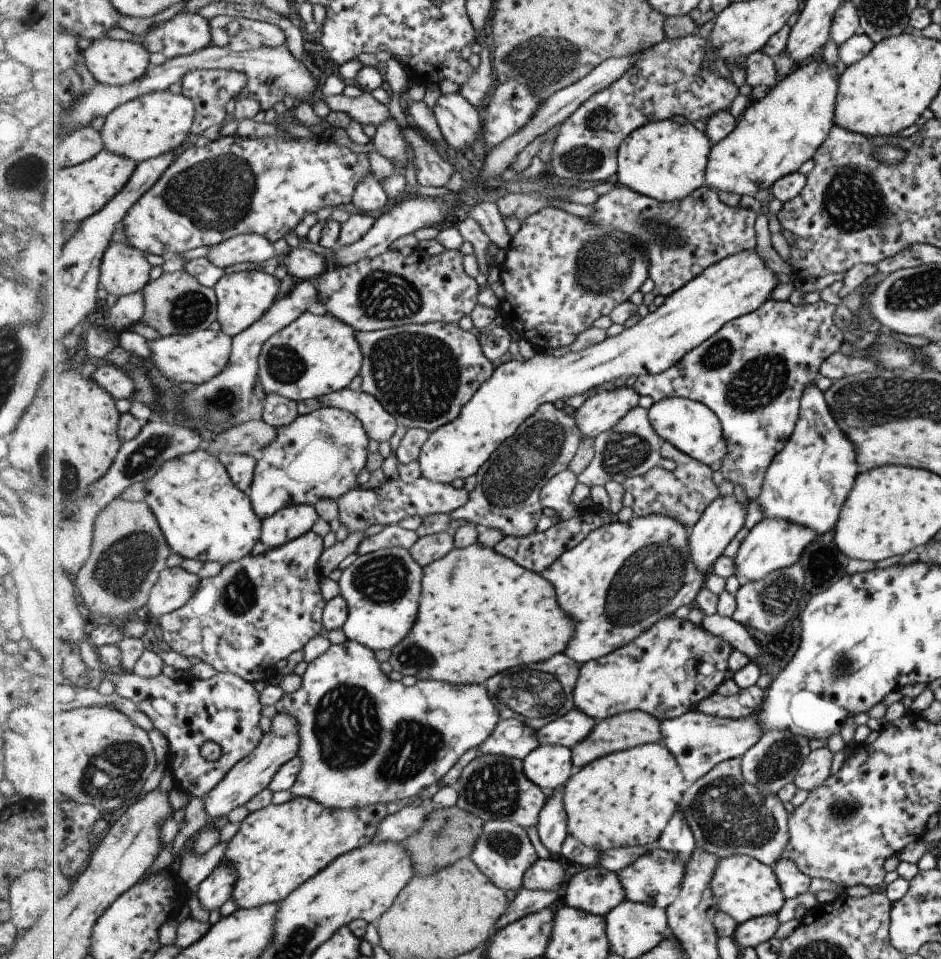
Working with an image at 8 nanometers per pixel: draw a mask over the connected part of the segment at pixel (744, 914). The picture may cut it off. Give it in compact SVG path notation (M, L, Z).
M749 855L721 859L712 880L712 891L719 910L729 913L739 924L755 917L786 915L781 908L787 903L787 898L781 890L774 867Z

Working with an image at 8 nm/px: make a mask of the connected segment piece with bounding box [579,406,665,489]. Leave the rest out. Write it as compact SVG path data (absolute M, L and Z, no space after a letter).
M641 406L635 407L613 429L596 438L594 459L579 476L579 482L592 489L597 485L605 486L611 480L623 484L627 479L647 474L652 468L665 464L662 456L664 441L653 428L649 411Z

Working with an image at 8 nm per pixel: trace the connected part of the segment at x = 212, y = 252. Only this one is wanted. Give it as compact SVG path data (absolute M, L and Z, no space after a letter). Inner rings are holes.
M260 234L239 235L209 248L206 258L215 266L227 268L237 262L265 262L275 256L273 243Z

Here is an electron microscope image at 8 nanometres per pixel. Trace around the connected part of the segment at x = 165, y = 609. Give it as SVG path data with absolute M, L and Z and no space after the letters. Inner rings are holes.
M168 566L148 600L148 610L160 619L182 609L201 588L202 578L181 567Z

